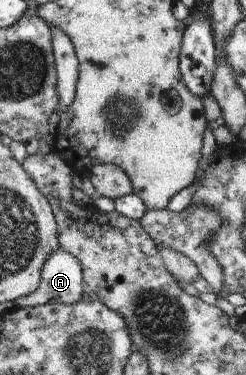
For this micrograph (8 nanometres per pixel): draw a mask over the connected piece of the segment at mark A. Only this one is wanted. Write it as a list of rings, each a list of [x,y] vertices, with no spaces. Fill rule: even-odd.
[[[54,250],[40,268],[38,288],[29,295],[16,298],[16,307],[33,307],[46,303],[76,304],[85,289],[81,266],[69,252]]]

